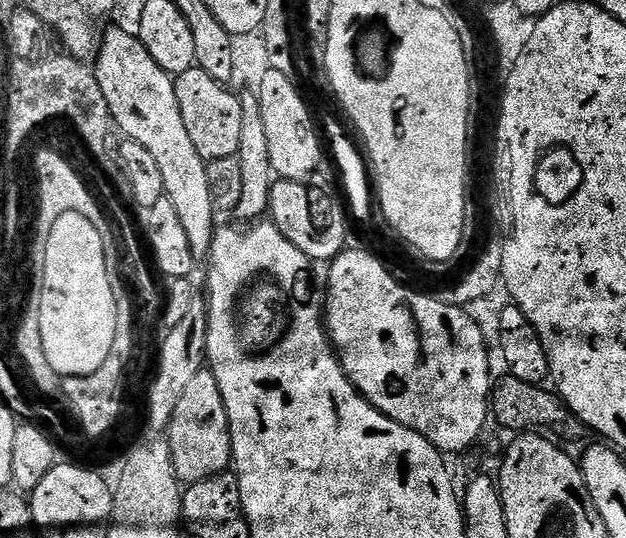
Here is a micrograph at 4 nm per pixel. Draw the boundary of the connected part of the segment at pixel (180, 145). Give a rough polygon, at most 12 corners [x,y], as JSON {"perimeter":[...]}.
{"perimeter":[[104,30],[95,72],[114,126],[147,147],[208,258],[207,162],[176,80],[136,32]]}

